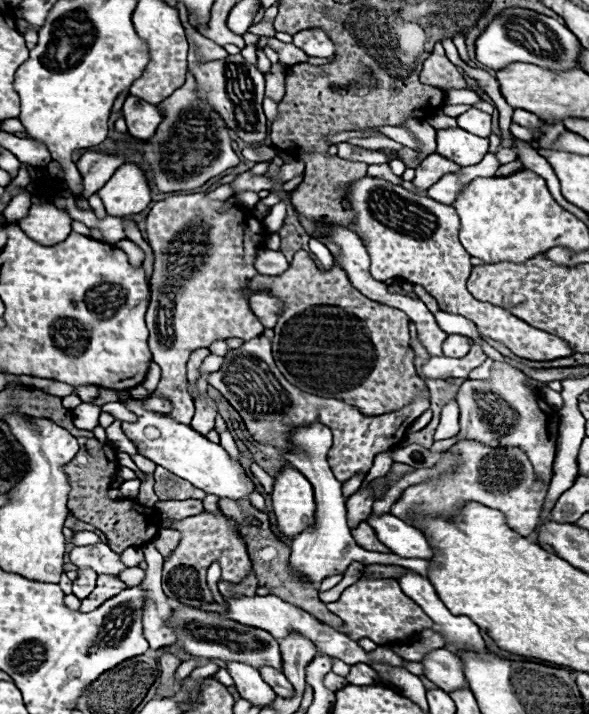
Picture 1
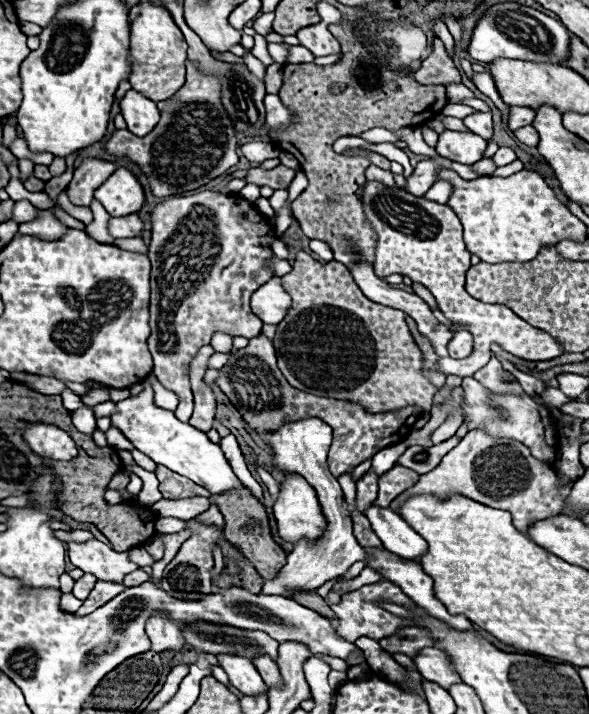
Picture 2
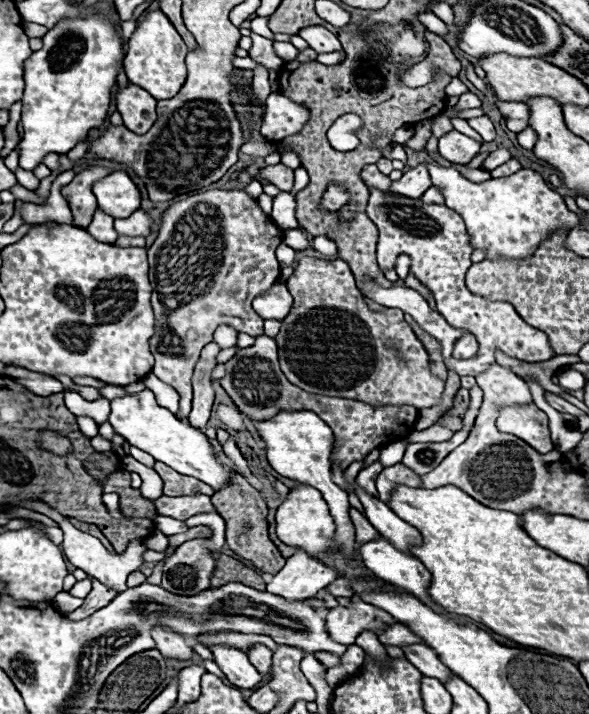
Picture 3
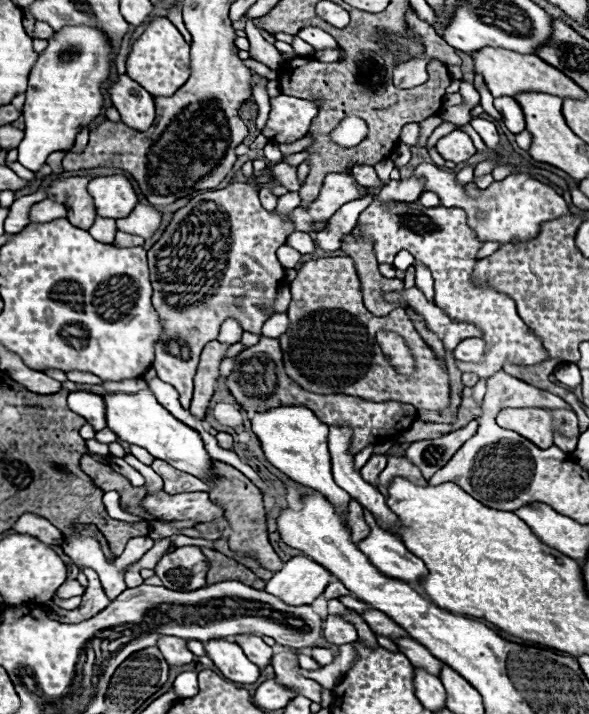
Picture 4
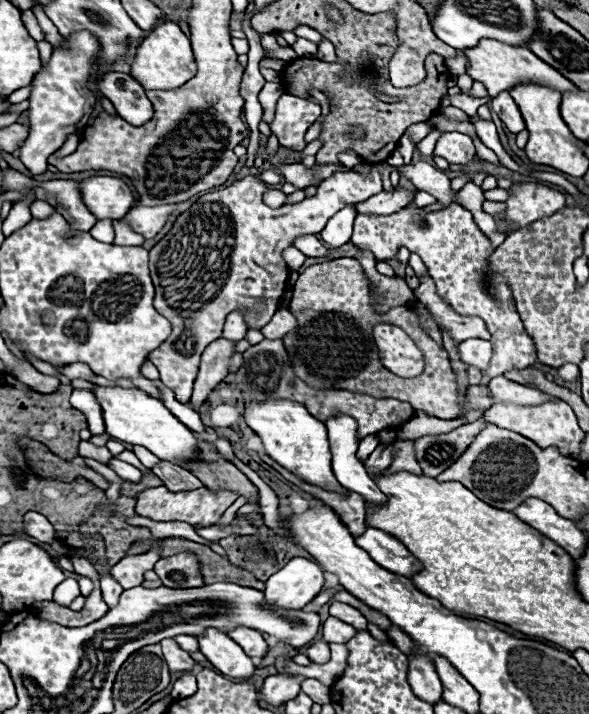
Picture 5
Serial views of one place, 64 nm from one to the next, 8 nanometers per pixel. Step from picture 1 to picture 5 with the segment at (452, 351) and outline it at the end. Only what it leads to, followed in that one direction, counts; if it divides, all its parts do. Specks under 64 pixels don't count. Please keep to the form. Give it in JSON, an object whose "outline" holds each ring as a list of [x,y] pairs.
{"outline":[[[464,340],[458,344],[460,356],[466,364],[470,366],[478,366],[478,368],[488,368],[490,358],[492,358],[492,344],[488,340]]]}

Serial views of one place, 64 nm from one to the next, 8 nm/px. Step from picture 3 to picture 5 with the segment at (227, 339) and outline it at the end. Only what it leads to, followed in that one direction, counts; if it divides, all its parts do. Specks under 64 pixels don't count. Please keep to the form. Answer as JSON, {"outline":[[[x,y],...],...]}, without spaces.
{"outline":[[[244,308],[228,314],[222,338],[226,338],[226,340],[242,340],[246,336],[246,332],[248,332],[248,324],[244,320]]]}

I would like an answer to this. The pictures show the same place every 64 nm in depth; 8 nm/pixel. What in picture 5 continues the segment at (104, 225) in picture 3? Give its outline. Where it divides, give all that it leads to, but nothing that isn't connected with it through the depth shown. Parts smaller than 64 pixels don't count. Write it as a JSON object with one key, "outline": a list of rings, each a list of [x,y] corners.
{"outline":[[[98,220],[96,226],[90,230],[90,234],[100,240],[100,242],[106,242],[106,244],[112,244],[114,242],[114,228],[112,228],[112,222],[110,220]]]}

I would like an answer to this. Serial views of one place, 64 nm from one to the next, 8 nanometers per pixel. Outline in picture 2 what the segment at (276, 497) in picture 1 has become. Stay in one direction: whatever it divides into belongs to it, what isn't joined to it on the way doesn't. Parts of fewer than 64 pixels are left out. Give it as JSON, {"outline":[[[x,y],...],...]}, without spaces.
{"outline":[[[286,474],[286,480],[282,482],[282,488],[280,488],[280,496],[274,504],[274,516],[278,522],[280,538],[286,542],[292,542],[292,544],[296,544],[300,540],[308,540],[312,544],[328,528],[324,514],[322,514],[322,506],[316,496],[316,490],[306,480],[300,480],[300,476],[296,476],[296,474]]]}

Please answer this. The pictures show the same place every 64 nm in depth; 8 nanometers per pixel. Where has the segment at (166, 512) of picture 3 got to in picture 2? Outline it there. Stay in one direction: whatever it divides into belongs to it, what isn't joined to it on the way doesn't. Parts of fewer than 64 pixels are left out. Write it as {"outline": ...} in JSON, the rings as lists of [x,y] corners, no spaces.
{"outline":[[[196,496],[196,498],[178,498],[178,500],[168,500],[162,498],[152,506],[152,512],[156,516],[166,516],[166,518],[180,518],[180,520],[192,520],[196,514],[202,514],[210,508],[210,500]]]}

